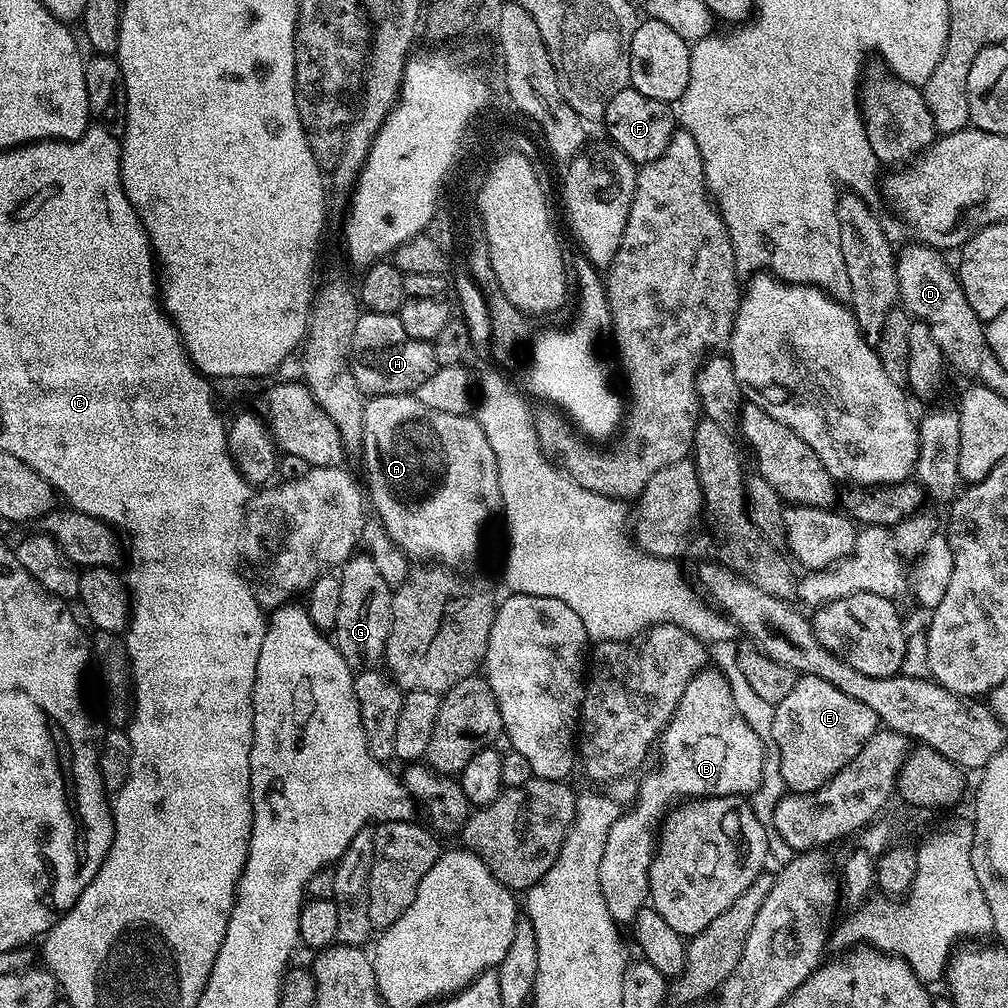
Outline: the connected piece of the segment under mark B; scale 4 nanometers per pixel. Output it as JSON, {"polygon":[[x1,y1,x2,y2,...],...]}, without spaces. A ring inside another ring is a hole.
{"polygon":[[699,672,690,682,690,686,686,686,675,714,659,737,659,748,660,768,654,769,645,778,644,785,636,796,636,808,630,809,629,812,628,809,621,811,614,826,610,826,610,834,606,837,606,850,602,850,602,866,598,870,602,898,606,898,606,910,610,910,610,914,620,926,631,925,648,900,648,871,656,854,657,829,669,809,677,802,701,796,747,797,759,788,764,773,765,739,749,726,744,712,736,709,736,696,732,693,727,678,720,672]]}

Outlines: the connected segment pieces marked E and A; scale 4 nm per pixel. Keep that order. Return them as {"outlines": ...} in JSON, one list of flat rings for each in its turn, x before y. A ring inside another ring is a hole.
{"outlines":[[[801,675,796,681,794,690,786,694,786,698,774,705,774,722,772,723,771,743,780,755,780,769,784,786,788,792,813,792,832,778,866,746,866,742,878,730,878,721,874,710,854,698,850,694,842,694,838,686,830,686,817,676]],[[405,394,403,396,373,396,365,399,364,402,364,446,362,449,362,457,364,456,364,472,368,475,366,479,366,492,370,497,371,507,378,515,379,523,384,525,384,529,390,534,390,538,394,538,394,542,398,542,398,546,409,556,413,561,416,562,439,562,441,565,447,566,453,570,459,569,459,564,464,564,467,560,472,560,476,556,476,551,480,548,480,535,484,532,484,523,491,518,492,515,497,515,498,509,500,508,500,487,498,486,498,462,496,461,496,455,494,450,490,450,490,442,486,442,486,430,482,430,480,421,476,419,475,415,469,414,466,416,459,416,458,414,442,414,441,412,430,412,426,411,422,406,422,402,416,397,415,394]]]}

